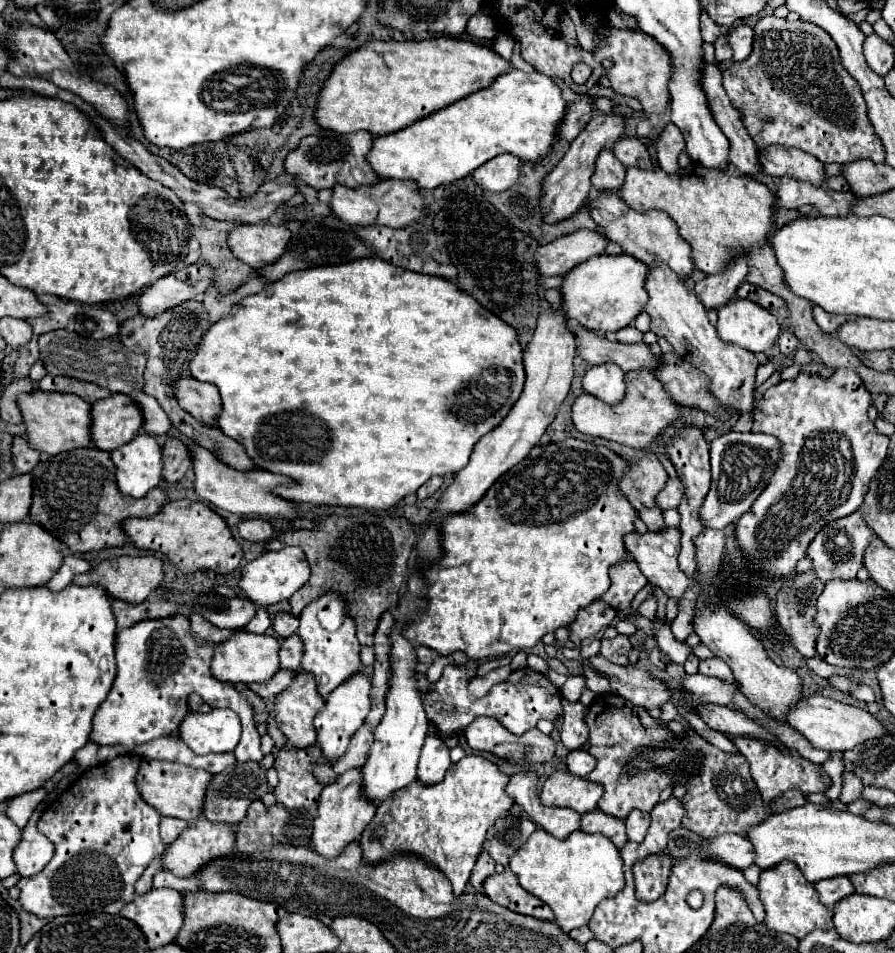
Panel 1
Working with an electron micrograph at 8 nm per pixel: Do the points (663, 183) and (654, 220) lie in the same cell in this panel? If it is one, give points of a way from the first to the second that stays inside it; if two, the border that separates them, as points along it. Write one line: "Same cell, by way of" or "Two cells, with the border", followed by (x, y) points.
Two cells, with the border (618, 194), (635, 211), (647, 212), (658, 209), (669, 215), (678, 227), (681, 239), (689, 243), (691, 259), (696, 269)

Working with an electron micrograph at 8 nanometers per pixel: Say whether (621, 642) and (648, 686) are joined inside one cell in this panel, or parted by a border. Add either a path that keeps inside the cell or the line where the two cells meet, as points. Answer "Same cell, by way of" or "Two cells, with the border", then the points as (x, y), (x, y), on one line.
Two cells, with the border (599, 654), (601, 654), (603, 657), (605, 657), (605, 659), (608, 659), (609, 661), (611, 661), (611, 663), (614, 663), (615, 665), (630, 665)

